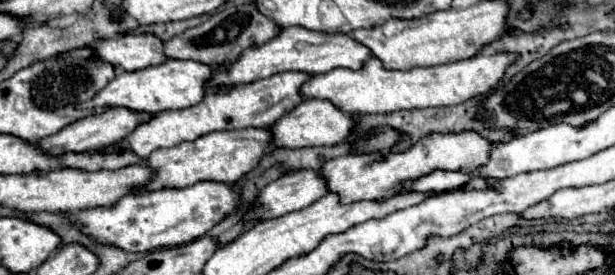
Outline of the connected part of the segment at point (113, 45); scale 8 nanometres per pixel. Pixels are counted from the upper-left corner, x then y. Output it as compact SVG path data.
M130 33L122 39L106 39L94 47L96 57L124 71L136 71L166 61L164 43L152 33Z

